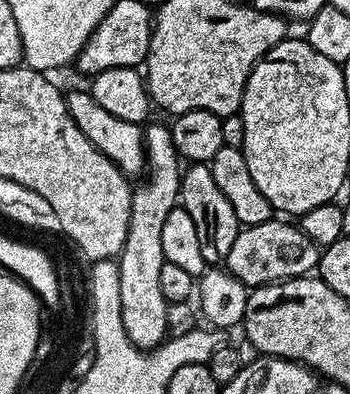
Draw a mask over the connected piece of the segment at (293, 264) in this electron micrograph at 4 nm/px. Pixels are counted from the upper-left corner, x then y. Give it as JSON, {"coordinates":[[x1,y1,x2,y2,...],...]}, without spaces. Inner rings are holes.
{"coordinates":[[273,218,257,226,245,226,240,229,233,247,224,260,224,267,237,277,248,289,261,285,275,284,277,281,291,280,297,276,312,275,319,267,320,247,312,243,302,231]]}

